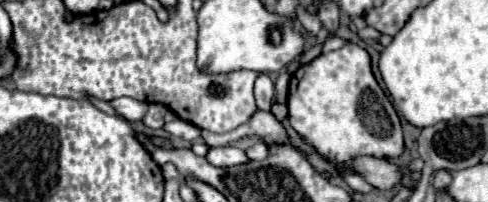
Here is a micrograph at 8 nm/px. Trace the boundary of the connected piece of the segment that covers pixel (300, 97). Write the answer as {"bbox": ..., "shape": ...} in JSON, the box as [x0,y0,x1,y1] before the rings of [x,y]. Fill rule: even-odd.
{"bbox":[289,42,405,174],"shape":[[[349,42],[339,50],[319,54],[313,62],[301,64],[299,70],[291,76],[289,84],[289,124],[293,130],[301,136],[301,140],[311,146],[323,160],[337,164],[337,174],[357,174],[355,170],[347,170],[347,162],[355,160],[357,156],[377,156],[377,158],[399,158],[405,150],[403,144],[403,128],[399,122],[399,116],[377,84],[373,72],[369,54],[365,48]]]}

